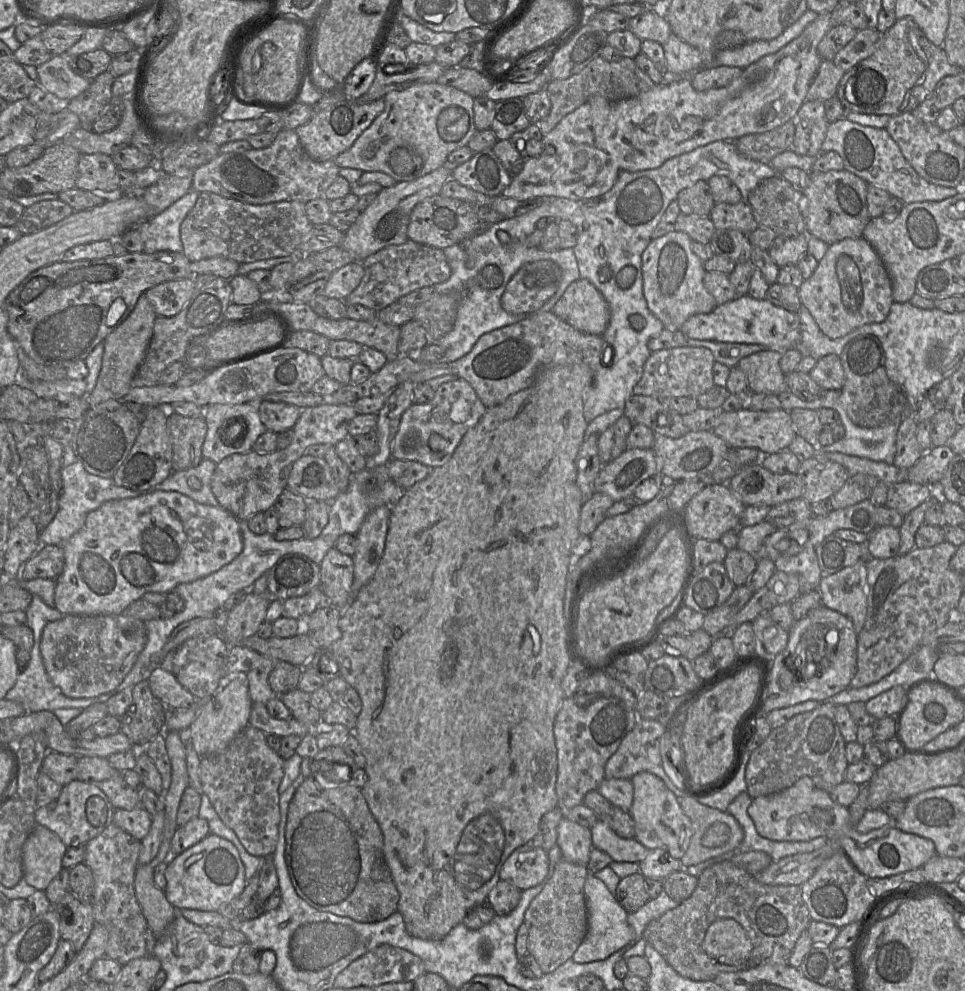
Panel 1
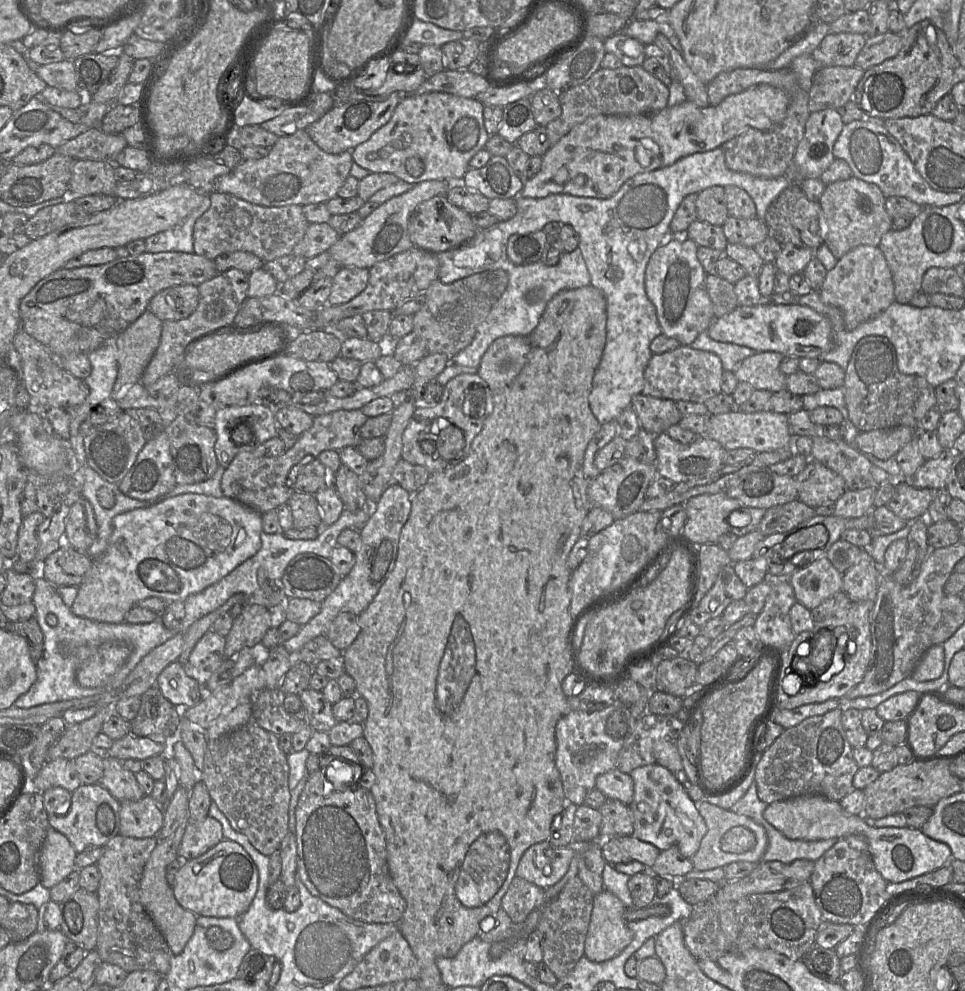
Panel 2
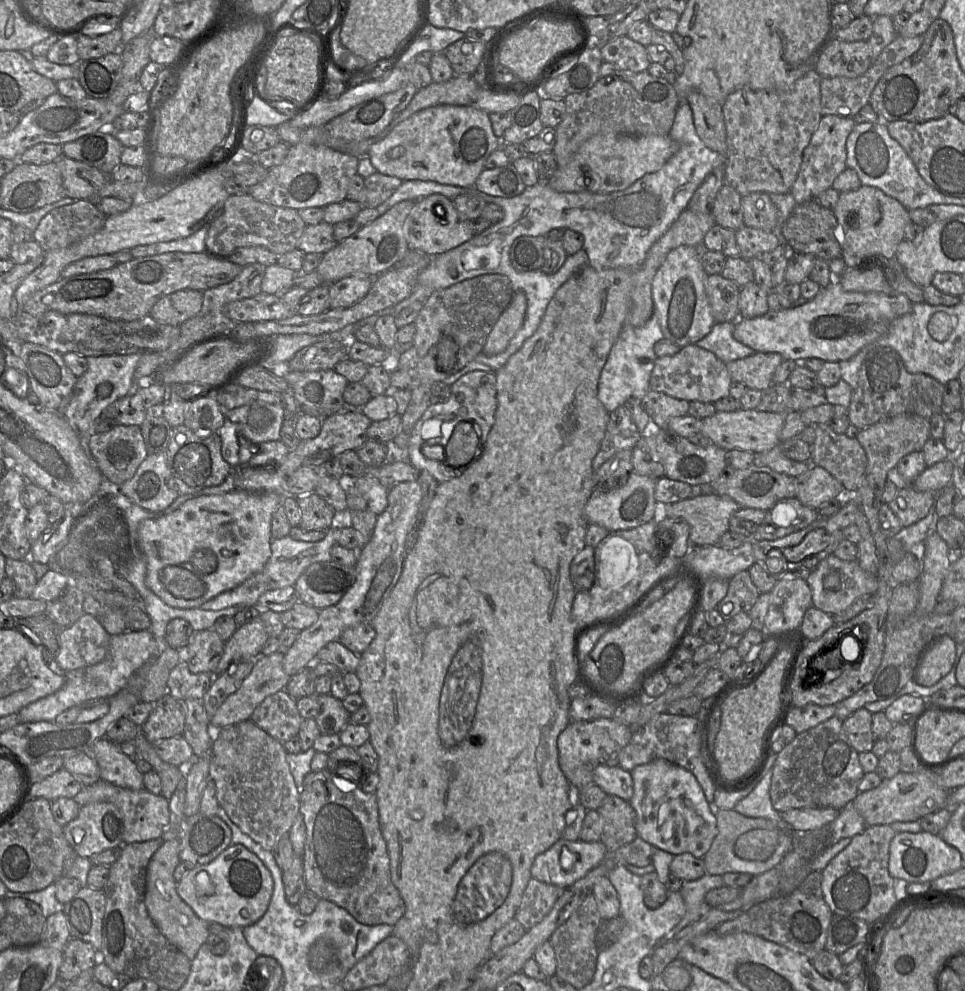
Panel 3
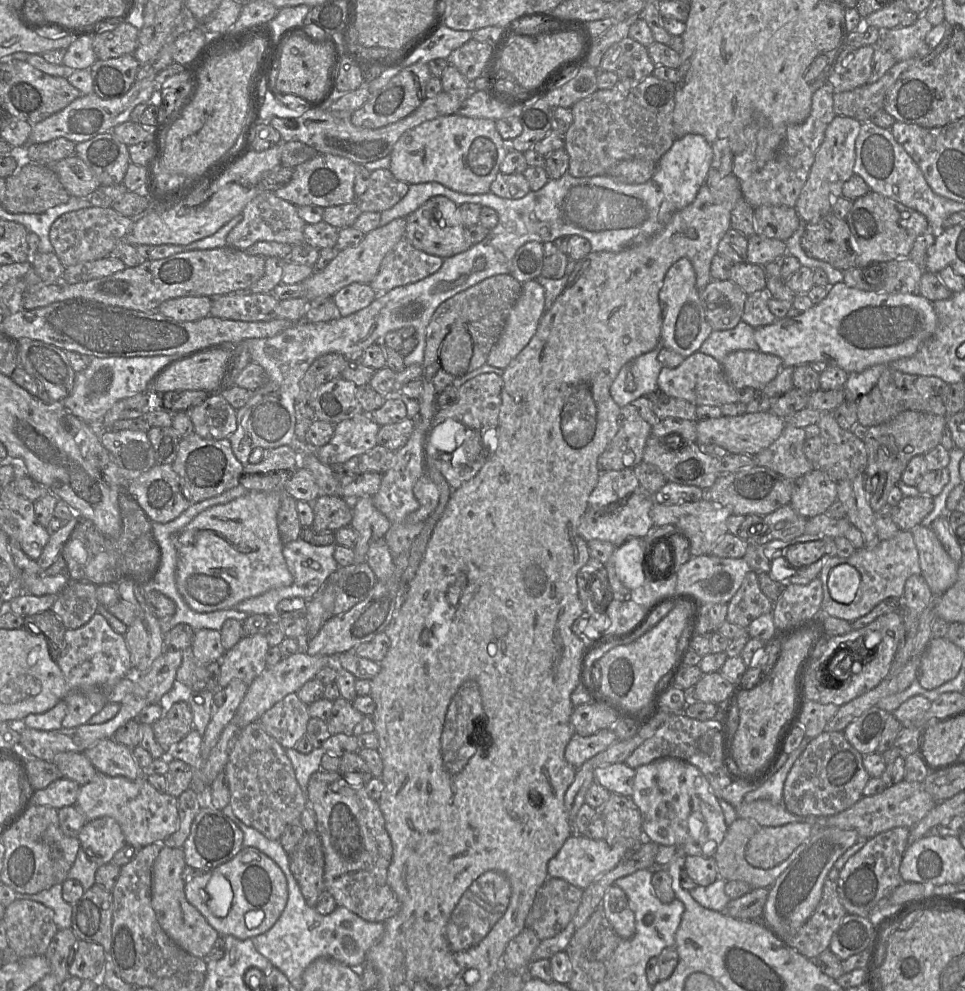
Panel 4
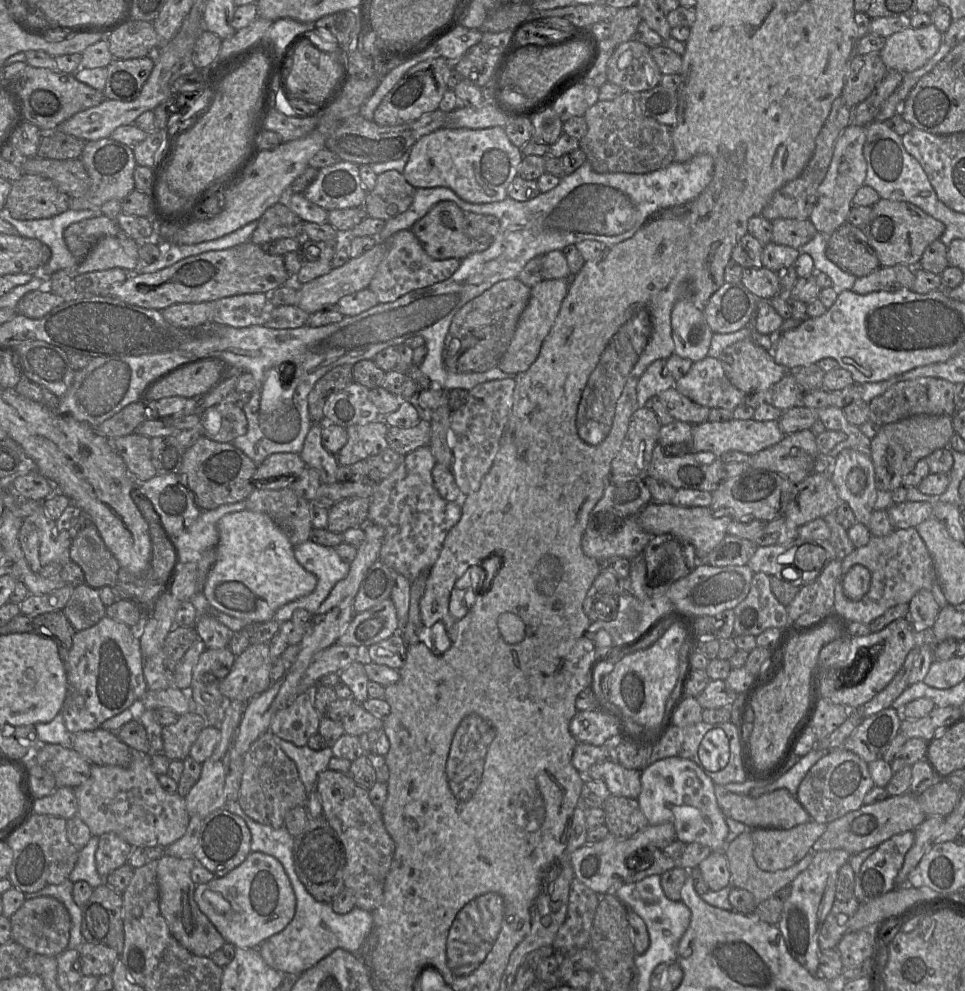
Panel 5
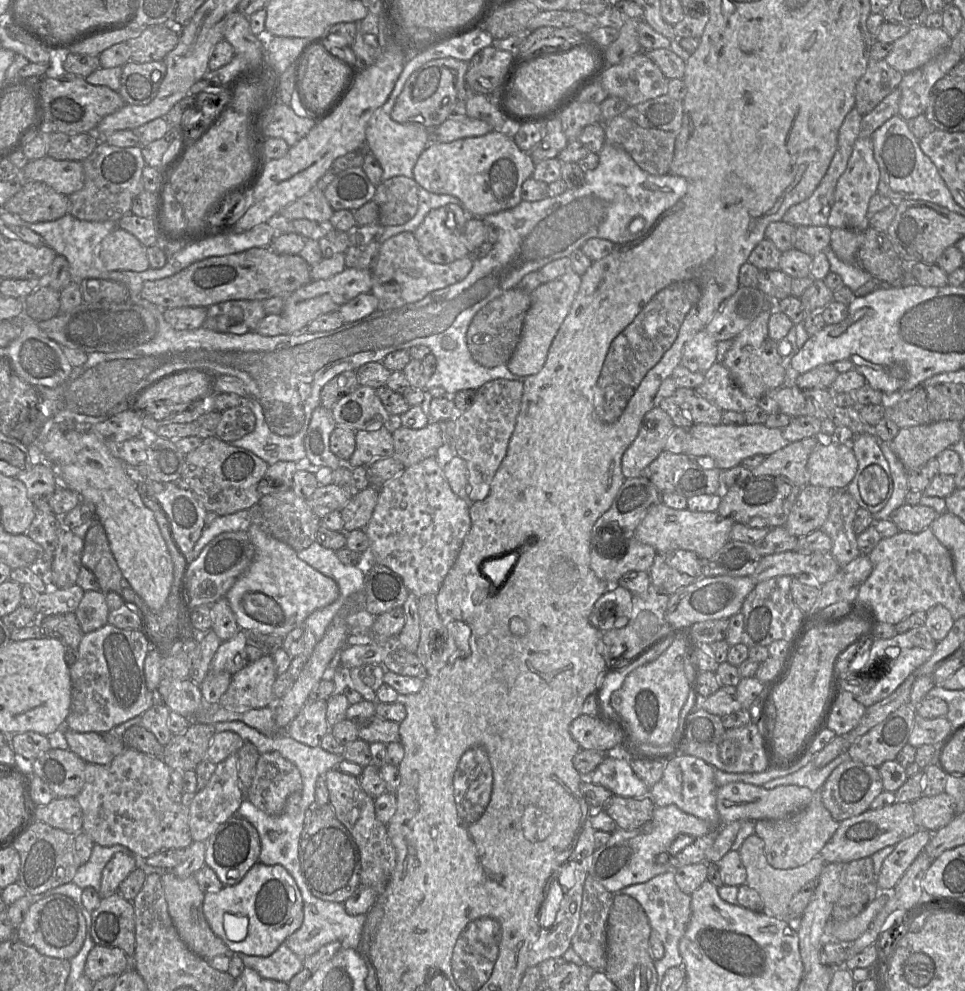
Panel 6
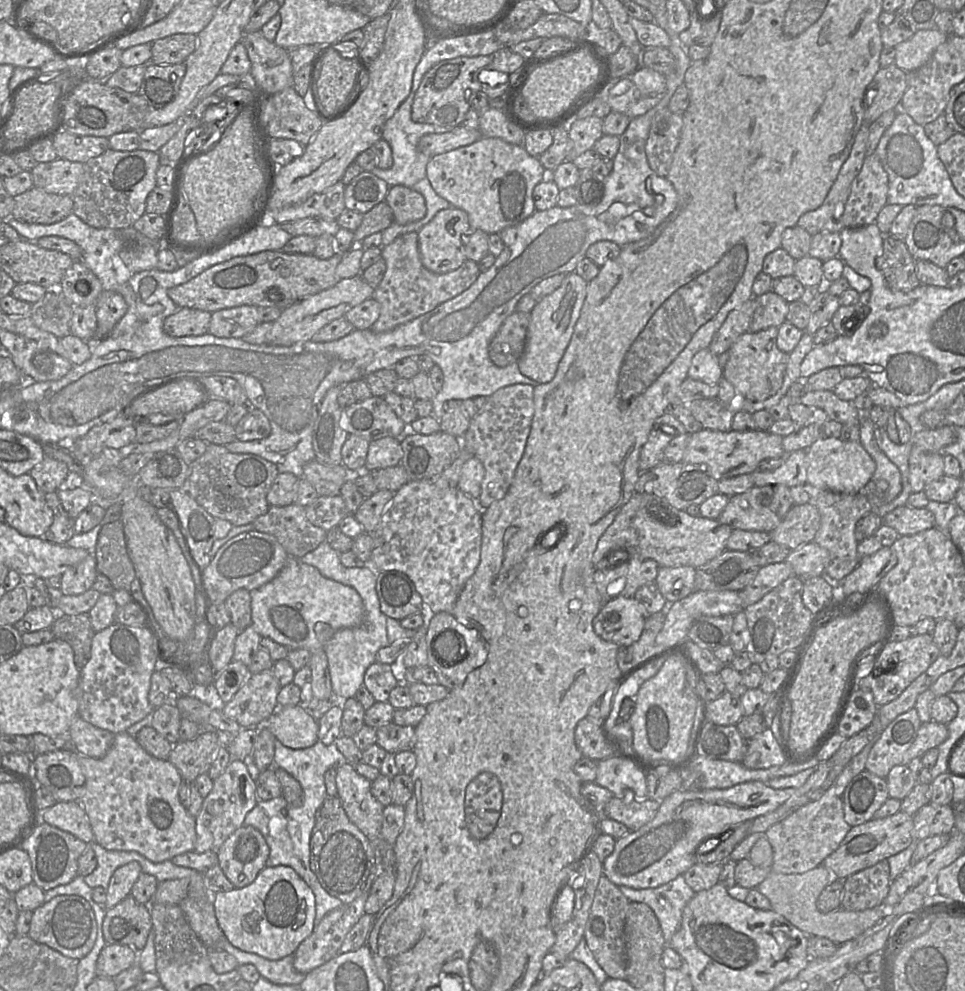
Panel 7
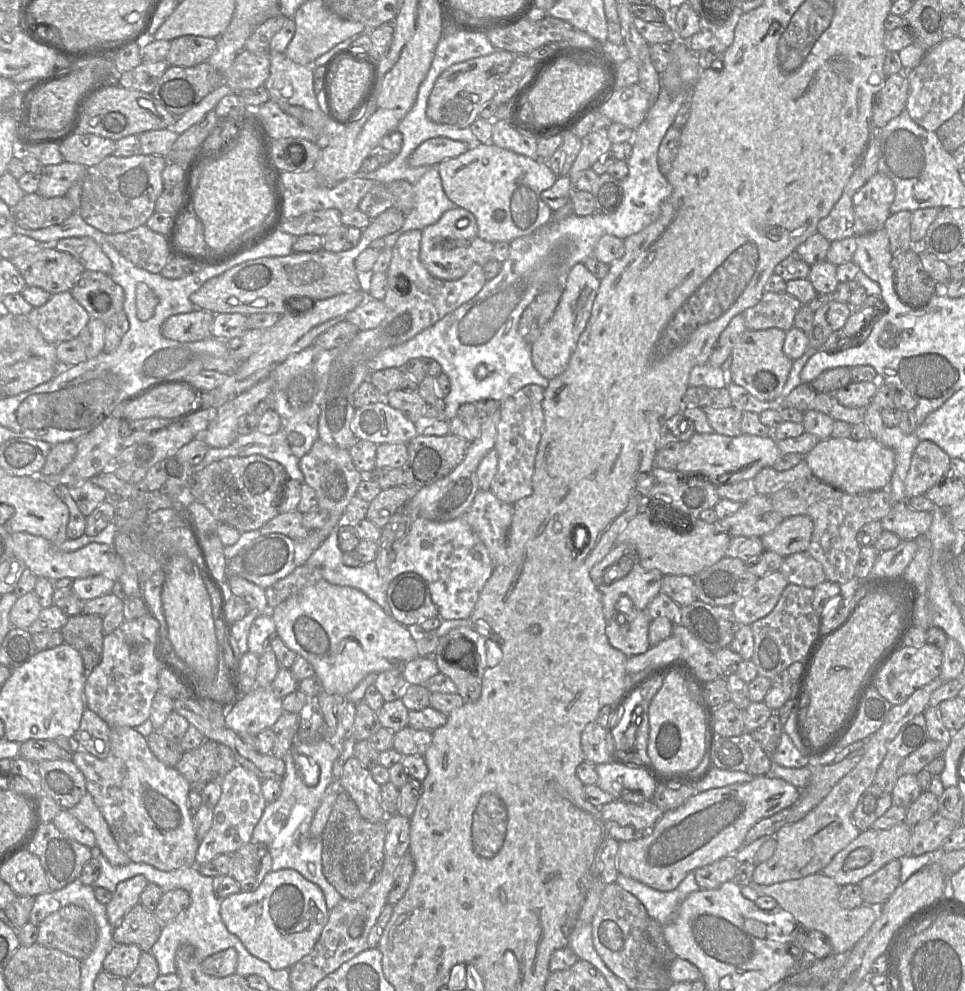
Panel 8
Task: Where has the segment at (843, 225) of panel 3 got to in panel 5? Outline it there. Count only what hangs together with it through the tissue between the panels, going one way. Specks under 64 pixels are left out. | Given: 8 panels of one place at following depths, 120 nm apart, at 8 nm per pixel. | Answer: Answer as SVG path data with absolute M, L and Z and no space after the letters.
M880 198L872 206L863 230L882 267L898 264L917 267L926 247L940 239L945 225L909 202Z

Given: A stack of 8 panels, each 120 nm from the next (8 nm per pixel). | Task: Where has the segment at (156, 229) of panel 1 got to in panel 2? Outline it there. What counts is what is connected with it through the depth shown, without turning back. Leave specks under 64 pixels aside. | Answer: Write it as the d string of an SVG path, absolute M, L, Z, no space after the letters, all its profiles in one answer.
M204 196L204 201L184 221L176 226L154 234L145 239L146 251L159 253L176 251L194 253L193 228L196 220L210 207L209 196Z

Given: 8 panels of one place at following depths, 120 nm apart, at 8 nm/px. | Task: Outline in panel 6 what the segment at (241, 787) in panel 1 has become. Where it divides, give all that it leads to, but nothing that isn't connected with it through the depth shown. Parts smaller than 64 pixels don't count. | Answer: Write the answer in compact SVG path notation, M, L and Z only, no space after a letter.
M279 752L262 753L247 791L247 799L269 815L284 812L288 797L302 790L299 769Z

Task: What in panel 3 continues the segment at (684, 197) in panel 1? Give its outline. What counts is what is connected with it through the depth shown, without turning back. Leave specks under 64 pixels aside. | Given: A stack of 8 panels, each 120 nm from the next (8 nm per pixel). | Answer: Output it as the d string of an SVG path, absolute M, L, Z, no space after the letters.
M728 184L718 191L710 213L715 224L736 231L745 226L741 207L741 195Z

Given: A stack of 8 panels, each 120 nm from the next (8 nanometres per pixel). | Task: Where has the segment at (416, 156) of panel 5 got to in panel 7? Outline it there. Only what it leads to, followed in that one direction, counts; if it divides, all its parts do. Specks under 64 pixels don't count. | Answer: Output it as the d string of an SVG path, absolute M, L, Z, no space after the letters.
M482 137L470 145L432 156L426 167L426 178L438 196L468 214L471 230L482 230L490 235L520 224L536 211L533 190L538 183L548 178L548 172L538 157L530 156L523 146L500 138Z

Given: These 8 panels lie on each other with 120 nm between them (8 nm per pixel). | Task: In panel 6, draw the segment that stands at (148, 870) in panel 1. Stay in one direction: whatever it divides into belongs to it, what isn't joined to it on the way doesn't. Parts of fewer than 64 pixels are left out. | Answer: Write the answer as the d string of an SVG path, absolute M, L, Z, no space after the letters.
M168 870L161 873L161 882L169 915L180 938L187 947L206 960L221 954L230 956L228 946L213 932L205 918L203 912L205 892L199 886L195 877L179 878L171 870Z

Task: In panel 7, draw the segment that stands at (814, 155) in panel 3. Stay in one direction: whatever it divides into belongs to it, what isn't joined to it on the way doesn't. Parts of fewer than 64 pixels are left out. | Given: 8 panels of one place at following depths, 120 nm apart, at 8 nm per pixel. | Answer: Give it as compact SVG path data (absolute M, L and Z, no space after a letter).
M876 154L865 157L861 171L851 184L841 221L845 228L873 224L887 204L888 175Z

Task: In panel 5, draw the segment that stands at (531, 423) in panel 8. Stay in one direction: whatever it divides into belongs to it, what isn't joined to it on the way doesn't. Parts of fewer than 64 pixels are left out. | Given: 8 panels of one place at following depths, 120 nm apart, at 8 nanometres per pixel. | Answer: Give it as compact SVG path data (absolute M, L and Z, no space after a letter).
M513 378L478 384L468 391L466 403L456 411L452 411L450 421L453 435L450 434L450 448L453 461L450 468L463 497L479 490L482 478L493 464L509 419L514 388Z

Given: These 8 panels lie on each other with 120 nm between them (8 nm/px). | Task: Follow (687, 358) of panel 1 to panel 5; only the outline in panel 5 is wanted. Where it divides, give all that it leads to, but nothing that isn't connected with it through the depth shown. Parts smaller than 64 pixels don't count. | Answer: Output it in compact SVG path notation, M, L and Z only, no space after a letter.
M710 356L693 362L689 371L683 377L677 379L673 387L697 404L730 411L744 405L747 396L730 382L720 360Z

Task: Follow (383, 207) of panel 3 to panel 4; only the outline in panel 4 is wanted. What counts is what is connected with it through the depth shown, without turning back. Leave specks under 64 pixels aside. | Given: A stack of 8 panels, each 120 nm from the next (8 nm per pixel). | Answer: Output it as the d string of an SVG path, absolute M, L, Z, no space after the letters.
M437 182L411 184L407 194L393 207L383 211L380 217L380 226L384 226L397 218L406 218L427 200L435 196L445 196L456 205L470 203L471 197L451 190Z

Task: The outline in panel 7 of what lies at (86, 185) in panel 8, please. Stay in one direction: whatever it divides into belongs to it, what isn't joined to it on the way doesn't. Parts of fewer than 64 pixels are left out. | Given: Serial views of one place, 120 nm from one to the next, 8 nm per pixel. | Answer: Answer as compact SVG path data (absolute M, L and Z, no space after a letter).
M108 149L84 163L84 173L71 195L74 202L73 214L97 229L119 230L132 227L145 214L147 197L157 187L156 171L159 166L160 157L157 152Z

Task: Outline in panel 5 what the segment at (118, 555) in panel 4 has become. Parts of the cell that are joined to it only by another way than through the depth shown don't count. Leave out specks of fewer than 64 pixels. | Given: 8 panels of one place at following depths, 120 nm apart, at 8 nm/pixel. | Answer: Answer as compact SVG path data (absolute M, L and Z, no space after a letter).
M133 478L132 499L142 513L143 517L149 524L149 532L152 543L152 559L151 565L147 572L142 575L133 575L123 568L108 550L101 539L96 526L88 523L72 540L70 547L70 559L78 564L85 576L85 584L89 587L100 589L105 586L112 587L119 598L126 598L134 601L137 606L144 611L150 608L165 589L165 586L176 568L178 563L178 553L170 537L165 532L160 523L160 519L152 503L143 495L141 491L141 483Z

